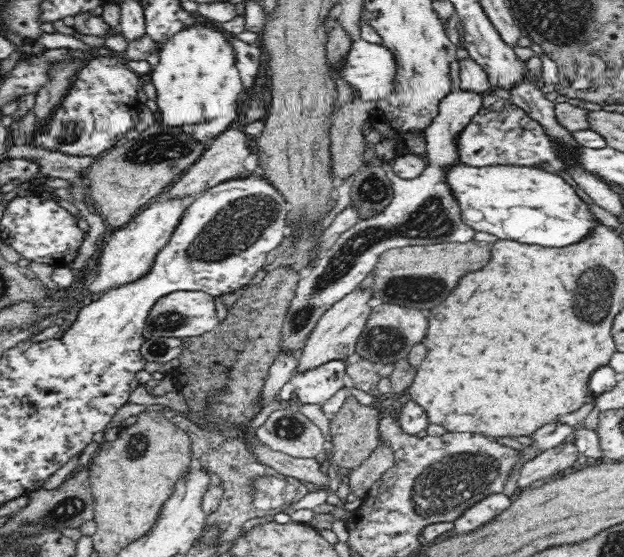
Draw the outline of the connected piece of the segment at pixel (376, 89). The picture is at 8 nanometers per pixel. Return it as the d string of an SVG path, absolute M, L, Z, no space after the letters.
M364 39L352 42L348 54L340 61L340 75L355 89L361 101L372 102L387 99L395 87L396 61L395 56L382 43L369 43Z

